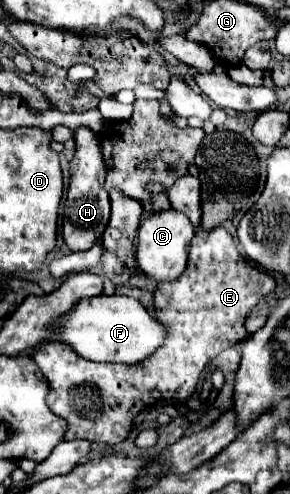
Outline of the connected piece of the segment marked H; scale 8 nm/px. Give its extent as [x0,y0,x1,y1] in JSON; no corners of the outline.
[62,127,110,251]

